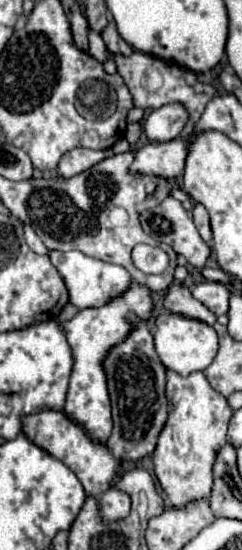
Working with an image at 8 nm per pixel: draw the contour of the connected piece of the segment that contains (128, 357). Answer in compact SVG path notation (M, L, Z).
M144 323L138 325L122 345L116 345L110 351L106 359L106 377L114 417L114 431L108 439L108 449L116 459L136 463L154 453L160 431L168 419L166 367L156 353L152 333Z

